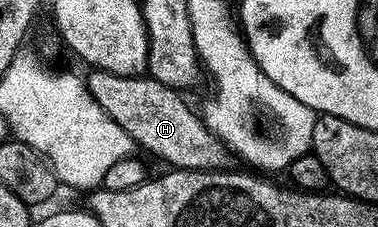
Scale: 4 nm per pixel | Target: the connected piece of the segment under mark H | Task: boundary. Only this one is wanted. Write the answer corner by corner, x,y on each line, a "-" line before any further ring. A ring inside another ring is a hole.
93,69
90,77
84,78
91,99
107,111
127,135
131,135
134,146
146,149
153,157
166,161
174,169
204,169
225,171
230,168
231,154
218,137
210,131
200,116
184,101
176,89
159,83
148,75
128,77
115,75
111,71

